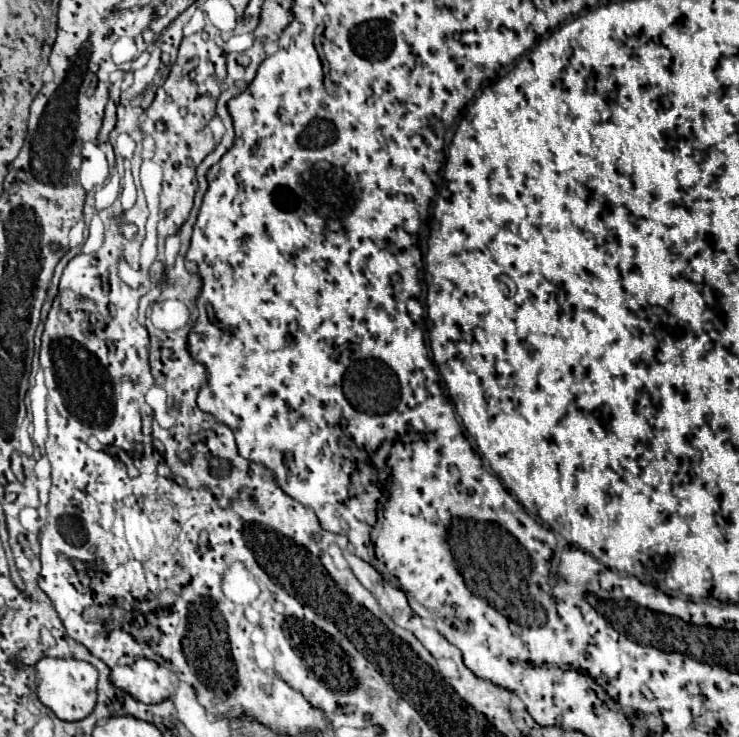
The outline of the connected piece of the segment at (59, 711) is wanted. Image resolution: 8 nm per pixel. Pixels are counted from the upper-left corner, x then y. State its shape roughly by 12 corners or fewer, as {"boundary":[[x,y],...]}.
{"boundary":[[44,656],[38,698],[60,720],[82,720],[96,704],[90,662]]}

